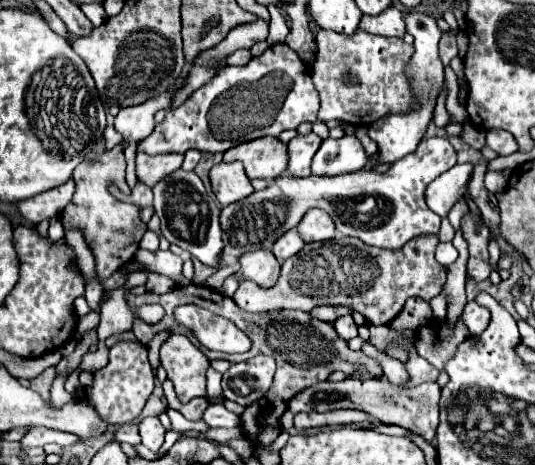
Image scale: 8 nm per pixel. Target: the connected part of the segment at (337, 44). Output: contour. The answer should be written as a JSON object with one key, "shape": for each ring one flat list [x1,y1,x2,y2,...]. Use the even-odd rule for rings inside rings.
{"shape":[[320,29,316,45,318,49,310,65,310,75,320,93,320,121,340,119,364,127,386,115,408,113,420,107,406,75,406,65,414,55,414,47,400,37,378,37,362,29,356,29,352,35]]}

